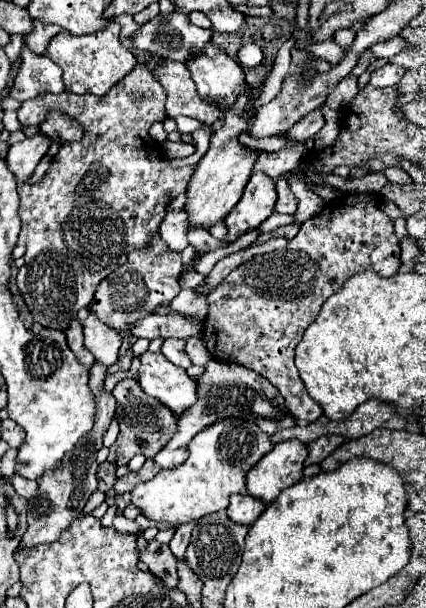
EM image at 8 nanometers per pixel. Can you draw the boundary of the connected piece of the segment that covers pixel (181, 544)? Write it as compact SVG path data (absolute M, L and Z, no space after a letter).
M188 522L186 526L178 526L178 528L176 528L174 538L170 540L170 550L172 550L172 554L174 554L176 558L184 558L184 552L186 552L186 548L188 548L188 540L190 540L190 534L192 534L192 530L194 530L196 524L198 524L198 522Z

